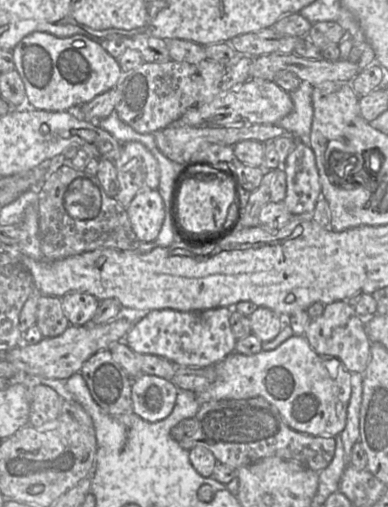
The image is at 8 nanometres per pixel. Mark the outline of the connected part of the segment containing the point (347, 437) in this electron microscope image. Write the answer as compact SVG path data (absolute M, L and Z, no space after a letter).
M351 373L351 396L347 407L346 426L340 433L344 446L345 467L351 462L353 445L360 440L360 408L362 401L362 374Z

